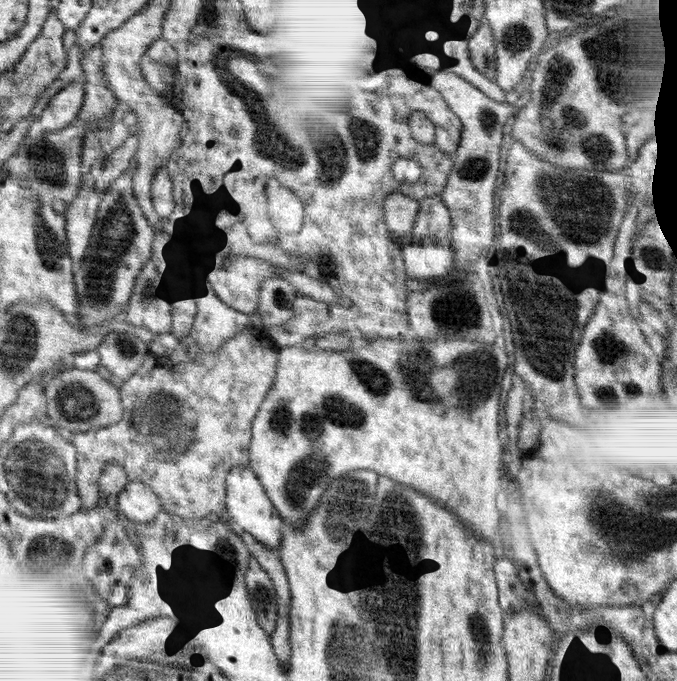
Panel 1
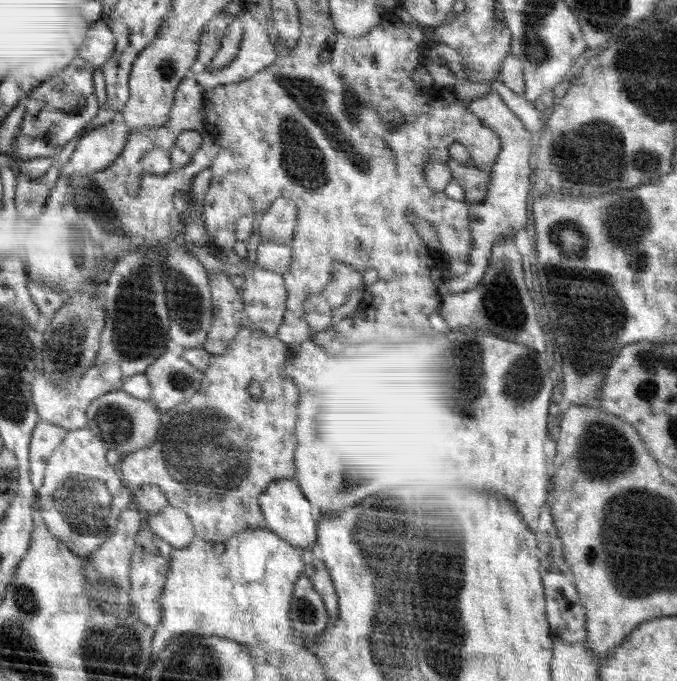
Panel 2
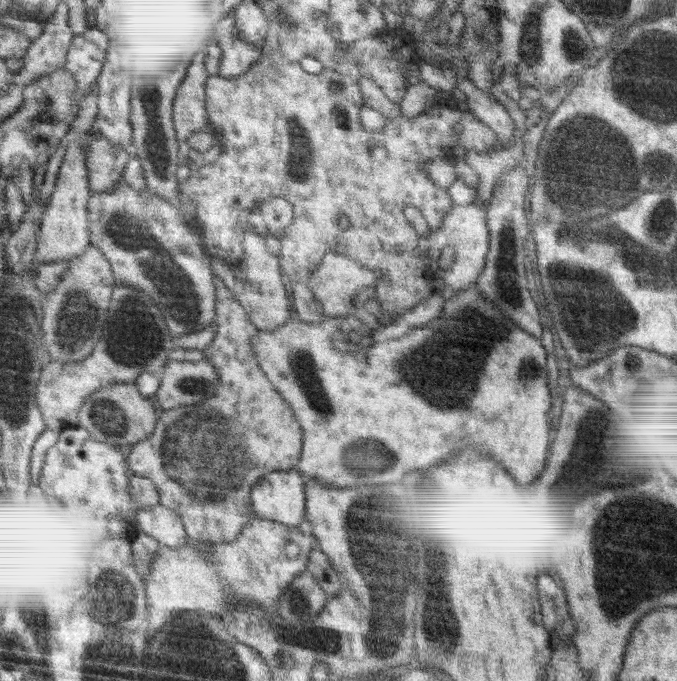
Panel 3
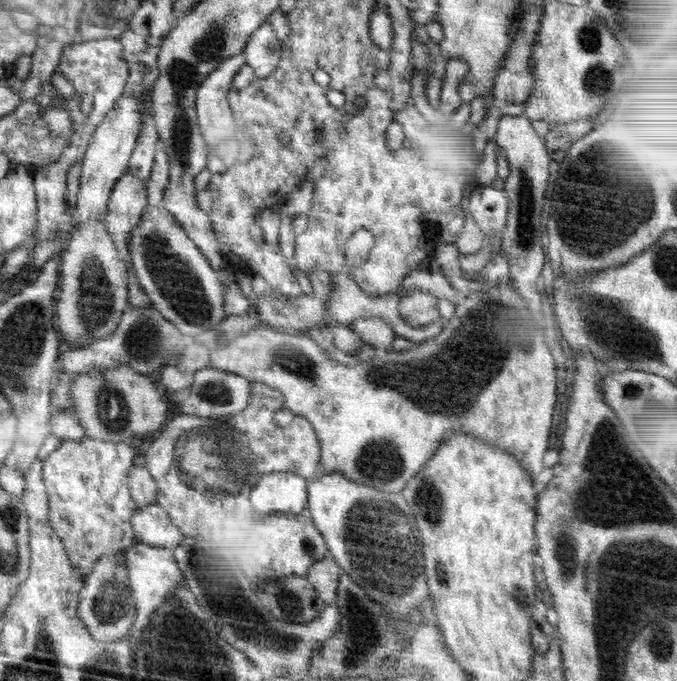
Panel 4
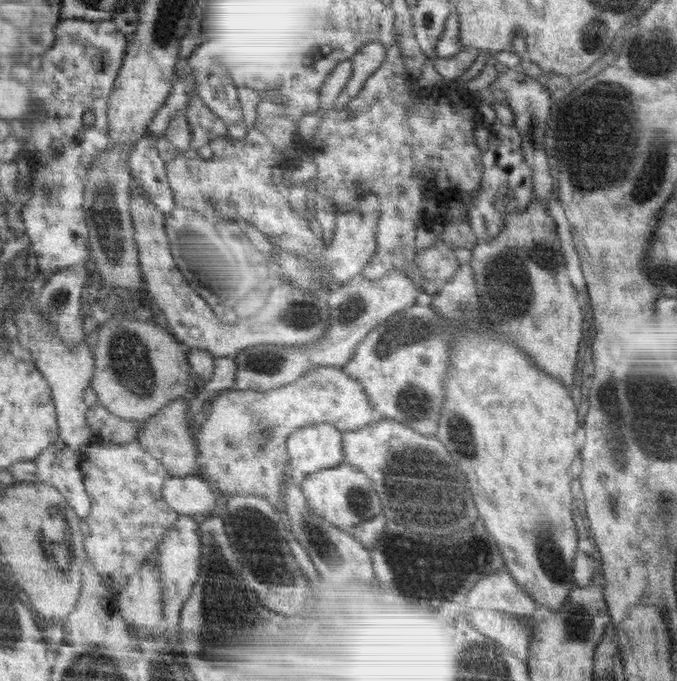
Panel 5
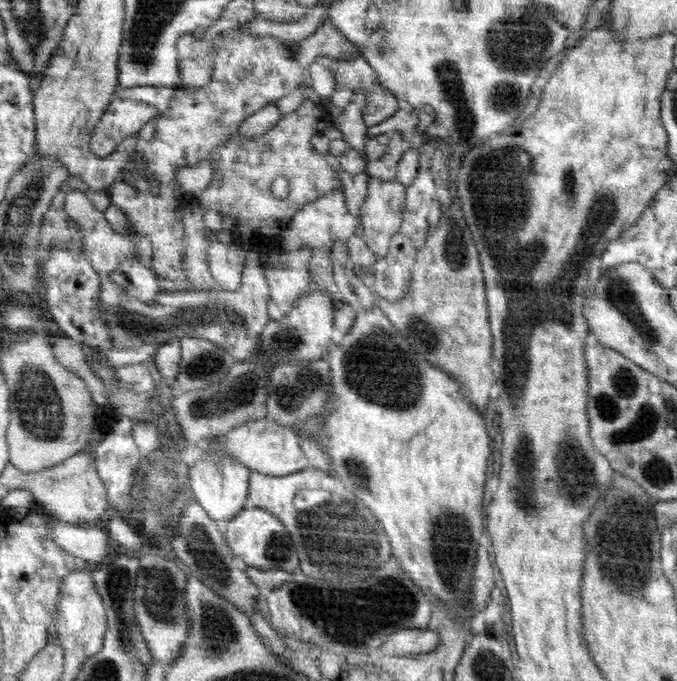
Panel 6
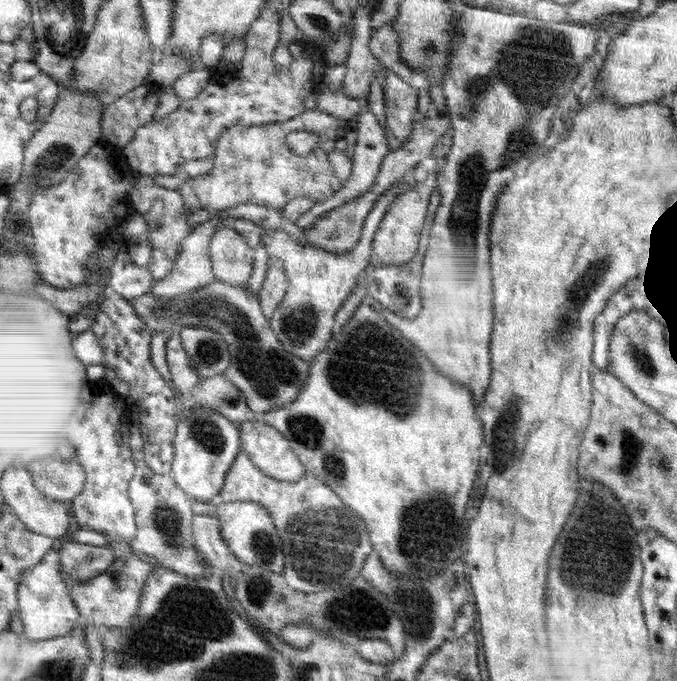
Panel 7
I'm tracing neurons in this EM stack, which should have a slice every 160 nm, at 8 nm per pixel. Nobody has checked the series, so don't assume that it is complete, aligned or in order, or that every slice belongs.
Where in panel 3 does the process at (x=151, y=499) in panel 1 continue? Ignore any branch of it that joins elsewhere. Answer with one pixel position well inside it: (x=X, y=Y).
(x=165, y=525)

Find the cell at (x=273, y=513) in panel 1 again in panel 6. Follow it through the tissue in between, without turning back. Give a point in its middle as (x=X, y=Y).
(x=221, y=486)

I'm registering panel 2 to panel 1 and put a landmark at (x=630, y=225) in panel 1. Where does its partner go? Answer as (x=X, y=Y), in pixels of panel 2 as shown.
(x=667, y=235)

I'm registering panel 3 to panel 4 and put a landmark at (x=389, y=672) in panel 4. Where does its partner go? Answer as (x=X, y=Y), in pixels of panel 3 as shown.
(x=391, y=657)

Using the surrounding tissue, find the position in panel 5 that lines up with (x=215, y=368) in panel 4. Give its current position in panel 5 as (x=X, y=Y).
(x=245, y=338)

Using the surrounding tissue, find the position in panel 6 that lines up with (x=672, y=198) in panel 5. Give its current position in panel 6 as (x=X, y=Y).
(x=584, y=251)

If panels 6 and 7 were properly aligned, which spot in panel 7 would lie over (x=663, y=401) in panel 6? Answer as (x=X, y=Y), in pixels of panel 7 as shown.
(x=653, y=440)

